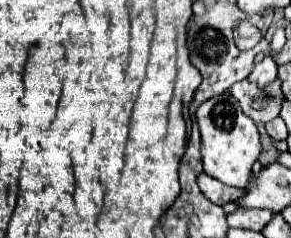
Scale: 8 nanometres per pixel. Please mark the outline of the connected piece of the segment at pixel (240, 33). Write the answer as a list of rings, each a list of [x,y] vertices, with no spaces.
[[[239,21],[235,25],[235,45],[239,49],[251,49],[261,41],[261,31],[251,21]]]

